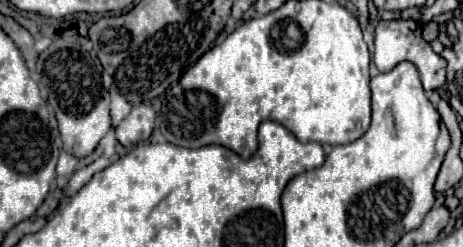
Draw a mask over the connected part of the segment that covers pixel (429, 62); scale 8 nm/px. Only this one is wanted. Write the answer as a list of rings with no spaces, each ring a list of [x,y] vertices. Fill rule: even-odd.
[[[380,20],[374,32],[374,64],[380,72],[392,70],[398,62],[412,62],[422,78],[424,90],[436,90],[446,82],[446,60],[436,54],[430,44],[422,38],[422,26],[414,20]]]

